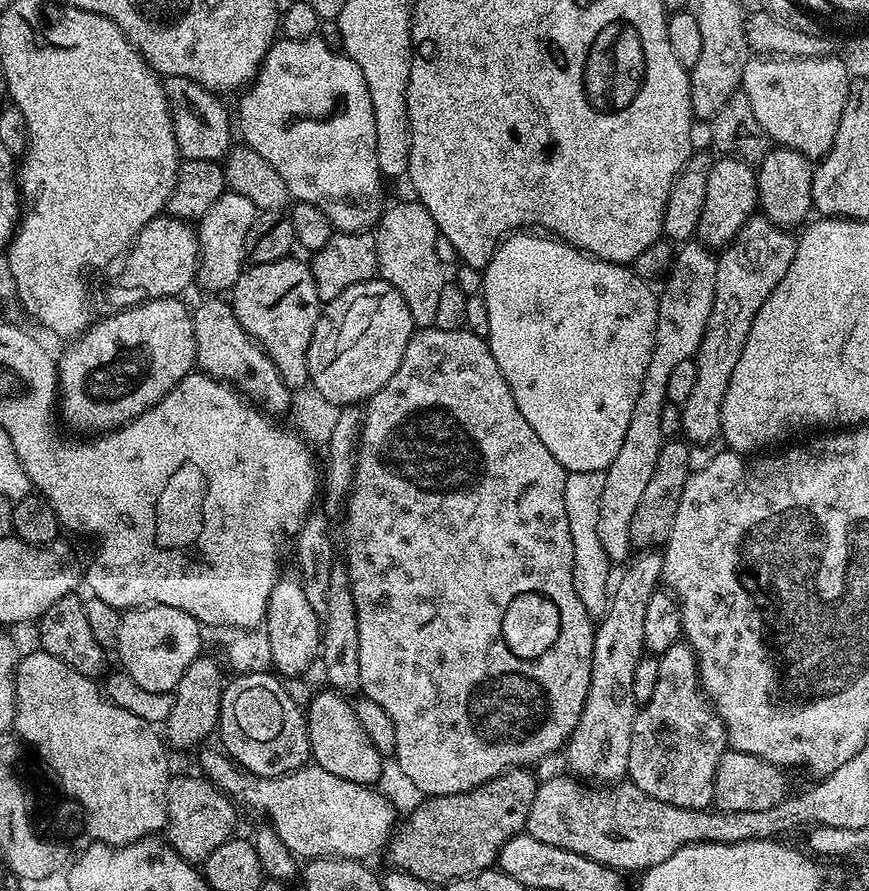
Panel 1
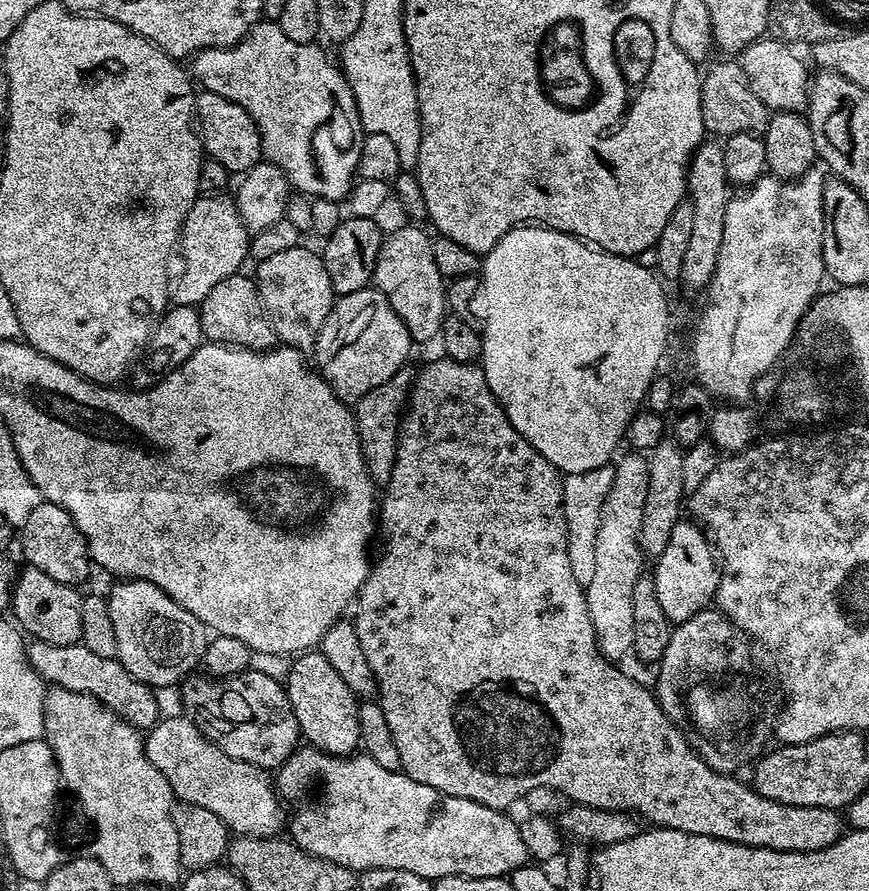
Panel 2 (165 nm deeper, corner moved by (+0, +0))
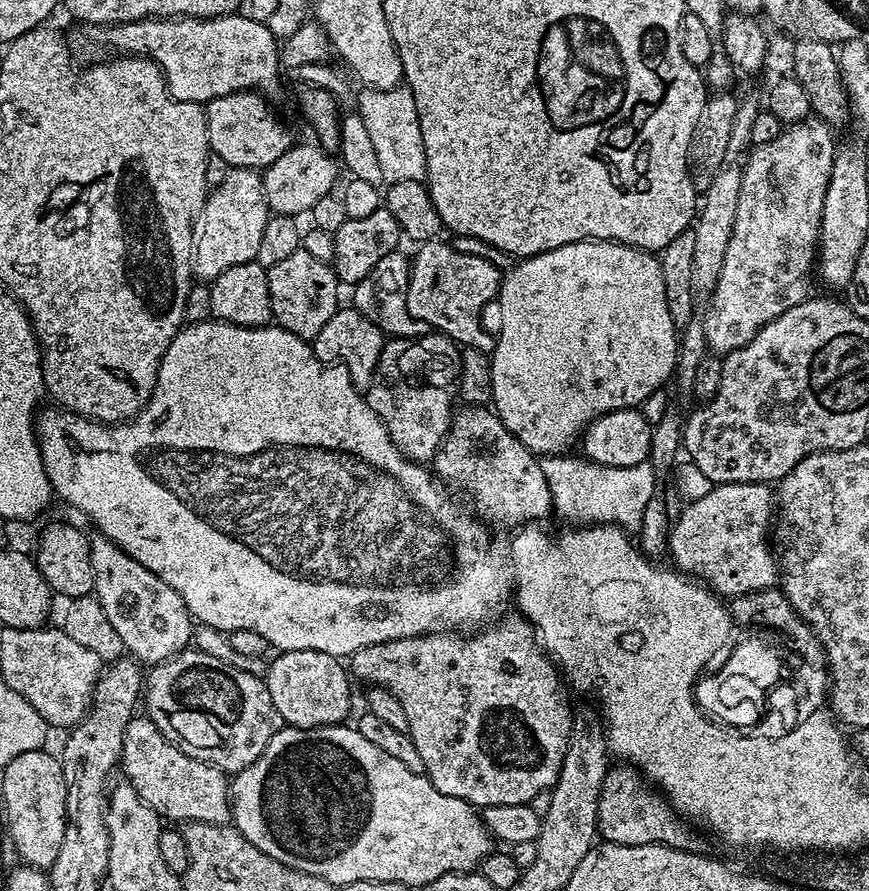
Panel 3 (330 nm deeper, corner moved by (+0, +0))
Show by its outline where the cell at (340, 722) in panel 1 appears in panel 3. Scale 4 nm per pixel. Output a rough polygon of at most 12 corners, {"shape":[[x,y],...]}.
{"shape":[[318,650],[271,657],[268,693],[294,728],[343,724],[350,672]]}

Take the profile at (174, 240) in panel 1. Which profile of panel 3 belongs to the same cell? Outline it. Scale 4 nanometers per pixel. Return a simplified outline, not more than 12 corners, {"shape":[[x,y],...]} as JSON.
{"shape":[[229,168],[211,189],[192,275],[211,282],[258,254],[264,177]]}

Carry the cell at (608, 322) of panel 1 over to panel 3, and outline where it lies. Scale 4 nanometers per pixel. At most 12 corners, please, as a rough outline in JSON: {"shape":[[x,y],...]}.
{"shape":[[579,240],[513,263],[501,422],[564,454],[676,371],[659,259]]}

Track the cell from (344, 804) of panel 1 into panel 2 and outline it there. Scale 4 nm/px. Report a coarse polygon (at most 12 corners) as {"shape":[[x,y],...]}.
{"shape":[[187,715],[144,736],[179,803],[236,836],[275,837],[286,808],[265,769],[227,756]]}

